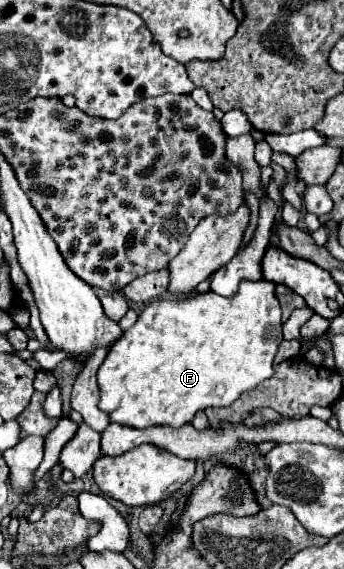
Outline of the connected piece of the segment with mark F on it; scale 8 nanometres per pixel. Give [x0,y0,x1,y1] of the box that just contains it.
[98,281,282,427]

